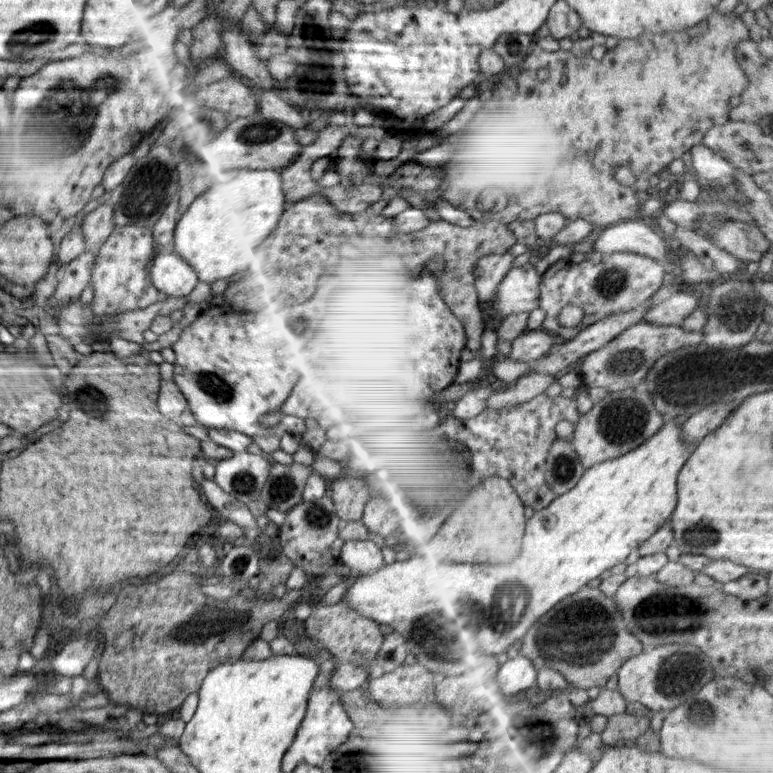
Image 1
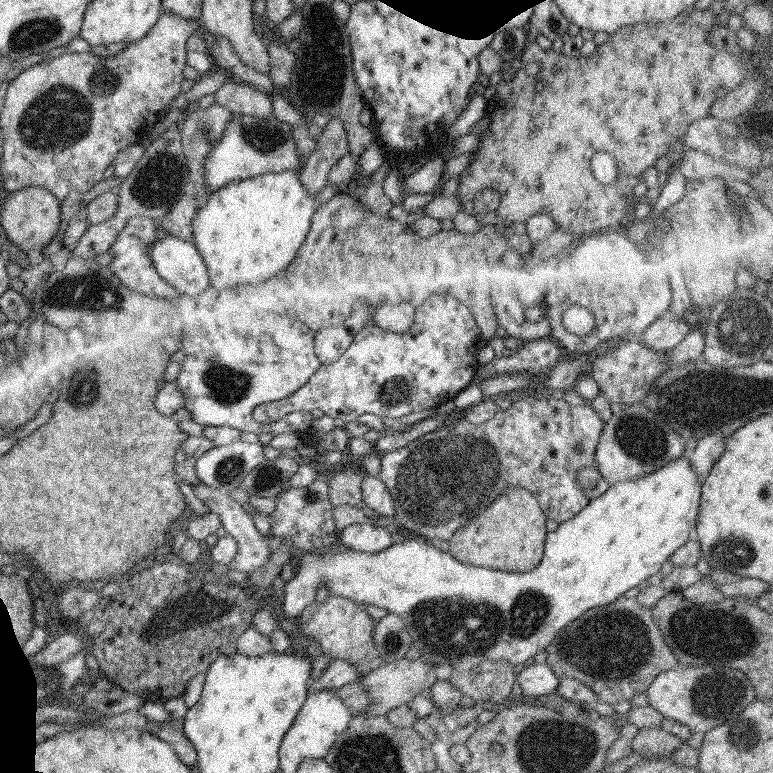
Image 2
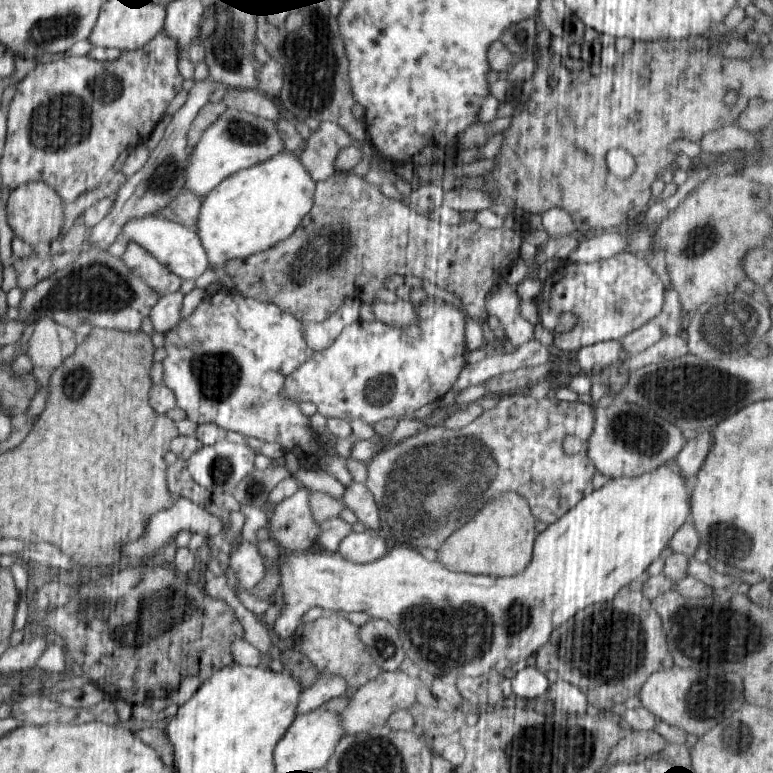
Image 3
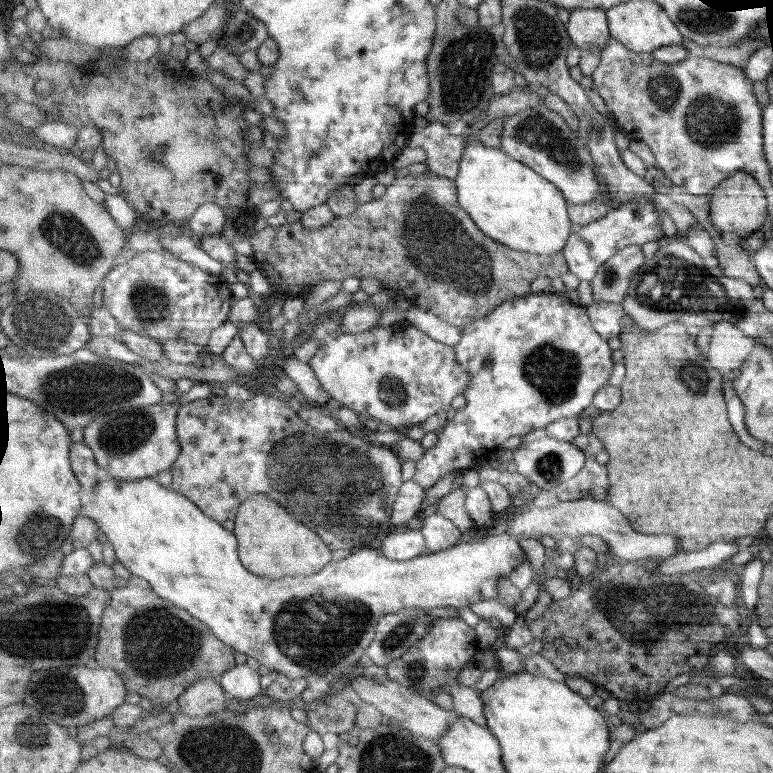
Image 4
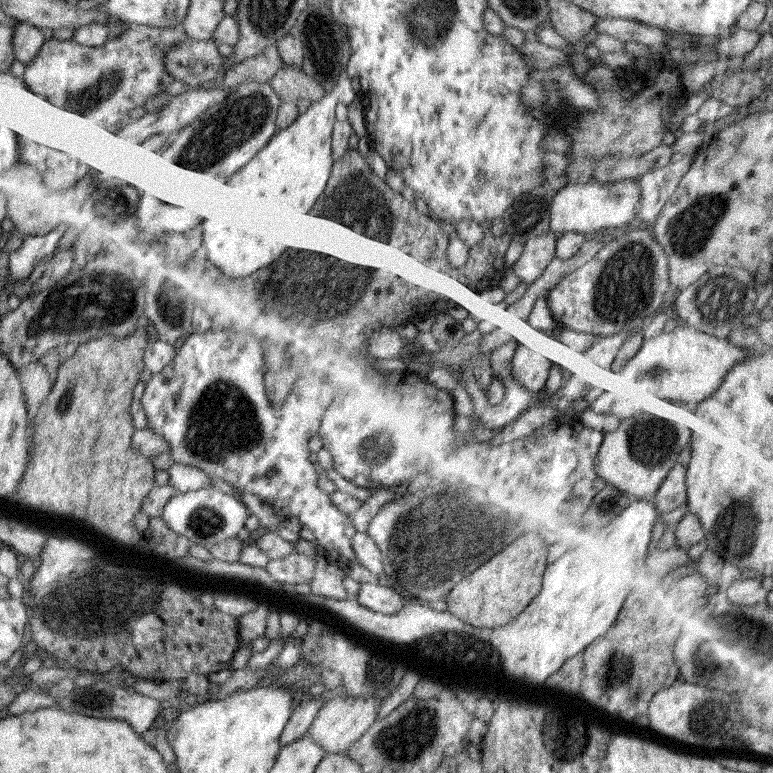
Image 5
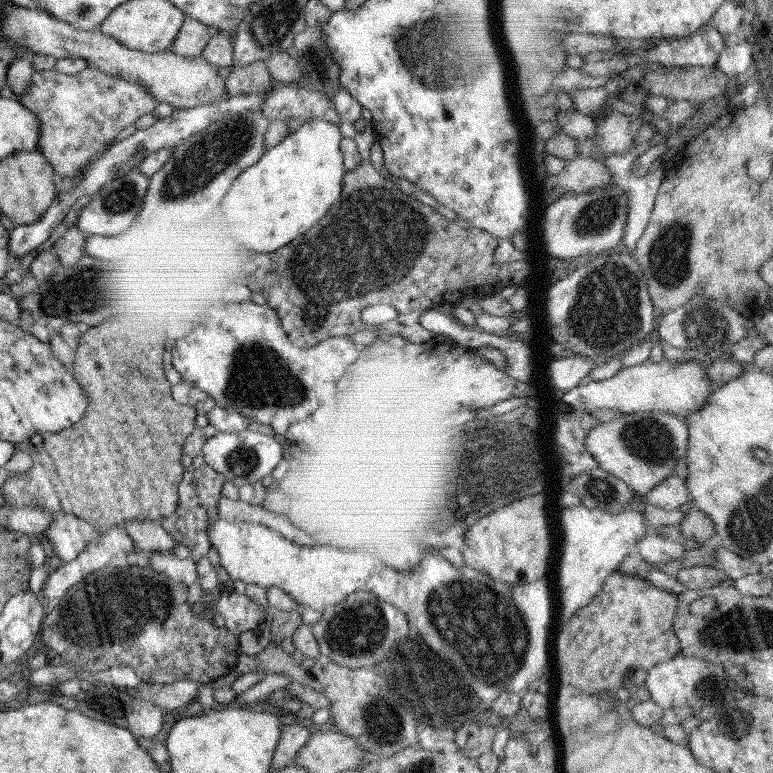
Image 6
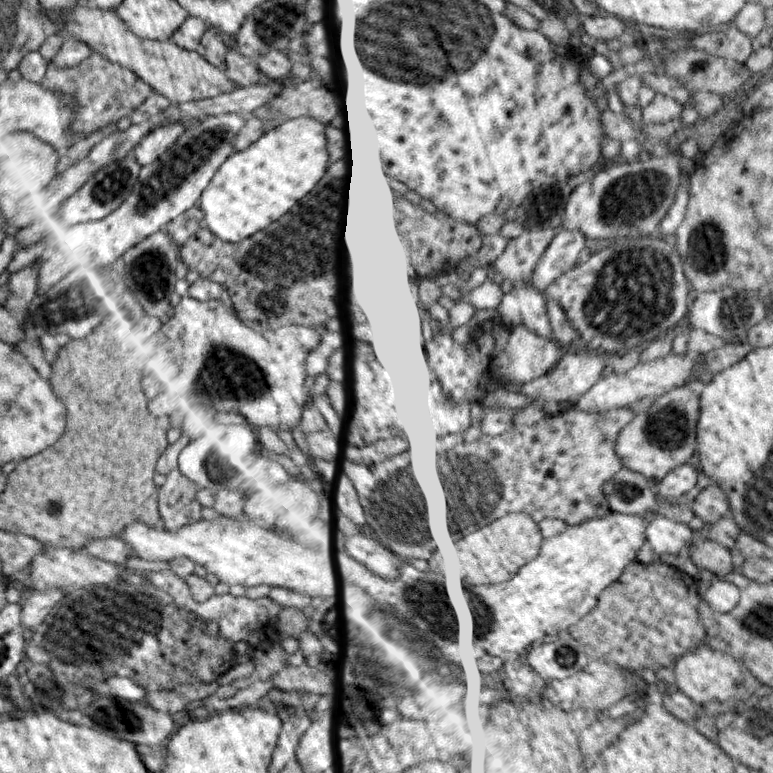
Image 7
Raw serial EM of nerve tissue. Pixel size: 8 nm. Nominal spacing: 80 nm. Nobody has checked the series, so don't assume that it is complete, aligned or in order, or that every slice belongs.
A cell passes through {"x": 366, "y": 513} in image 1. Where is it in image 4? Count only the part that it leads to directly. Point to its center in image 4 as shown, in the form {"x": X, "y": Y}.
{"x": 409, "y": 497}

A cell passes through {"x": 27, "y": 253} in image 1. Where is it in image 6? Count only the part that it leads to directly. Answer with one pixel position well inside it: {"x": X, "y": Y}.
{"x": 24, "y": 186}

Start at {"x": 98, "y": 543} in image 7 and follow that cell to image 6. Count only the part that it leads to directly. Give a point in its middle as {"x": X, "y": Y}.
{"x": 153, "y": 537}

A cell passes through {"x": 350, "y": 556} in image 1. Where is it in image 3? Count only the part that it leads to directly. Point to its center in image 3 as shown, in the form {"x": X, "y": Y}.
{"x": 360, "y": 548}

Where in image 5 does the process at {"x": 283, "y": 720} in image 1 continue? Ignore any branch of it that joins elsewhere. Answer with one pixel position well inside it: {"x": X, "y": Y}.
{"x": 226, "y": 751}

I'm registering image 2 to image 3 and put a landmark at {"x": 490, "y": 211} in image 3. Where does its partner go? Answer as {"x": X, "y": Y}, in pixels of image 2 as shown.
{"x": 480, "y": 217}

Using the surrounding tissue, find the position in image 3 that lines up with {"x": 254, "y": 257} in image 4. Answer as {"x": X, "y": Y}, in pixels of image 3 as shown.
{"x": 518, "y": 257}

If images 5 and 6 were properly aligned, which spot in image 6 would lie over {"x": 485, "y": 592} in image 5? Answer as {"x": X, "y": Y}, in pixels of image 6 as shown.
{"x": 501, "y": 540}

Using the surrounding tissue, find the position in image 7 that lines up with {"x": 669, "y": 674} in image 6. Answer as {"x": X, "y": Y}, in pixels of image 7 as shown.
{"x": 692, "y": 671}

